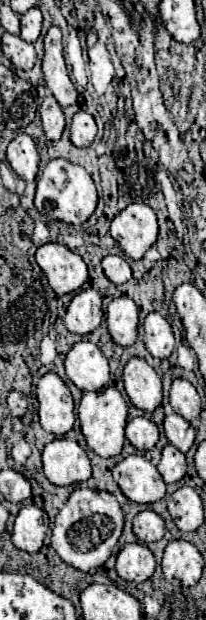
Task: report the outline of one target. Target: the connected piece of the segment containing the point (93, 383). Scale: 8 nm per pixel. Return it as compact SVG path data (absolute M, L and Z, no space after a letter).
M78 341L72 345L64 357L64 369L68 379L80 391L98 391L110 379L106 357L98 345L90 341Z

